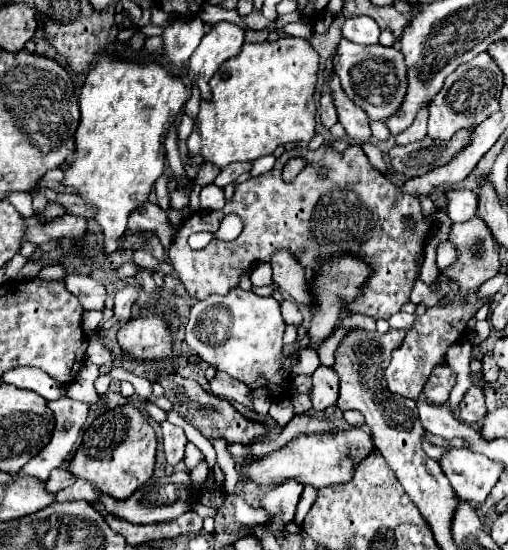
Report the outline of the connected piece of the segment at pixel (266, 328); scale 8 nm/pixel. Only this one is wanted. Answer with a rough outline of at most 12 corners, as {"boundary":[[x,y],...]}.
{"boundary":[[235,287],[191,307],[185,341],[209,365],[287,395],[320,365],[281,357],[273,297]]}

